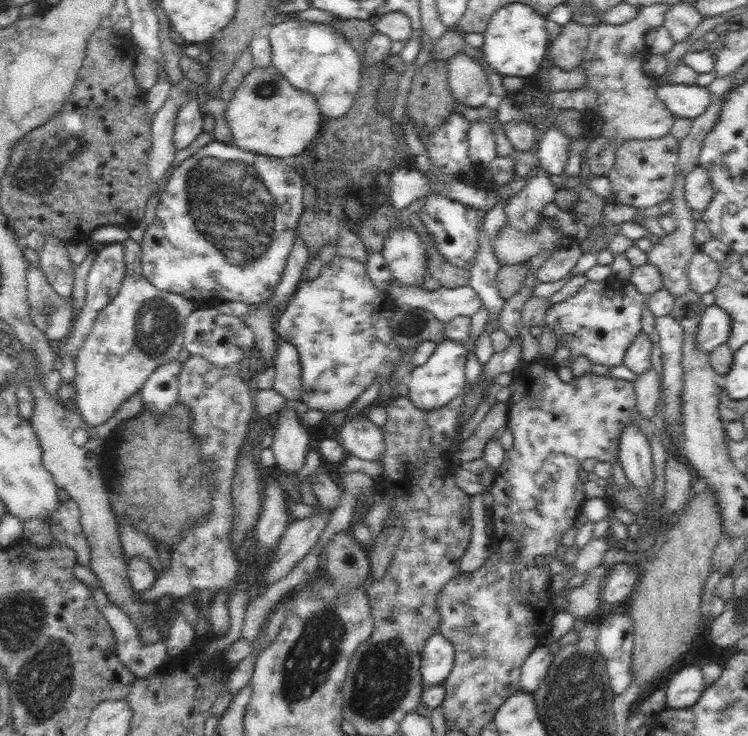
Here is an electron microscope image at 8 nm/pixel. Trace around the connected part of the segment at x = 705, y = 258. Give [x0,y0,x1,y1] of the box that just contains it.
[688,250,721,295]

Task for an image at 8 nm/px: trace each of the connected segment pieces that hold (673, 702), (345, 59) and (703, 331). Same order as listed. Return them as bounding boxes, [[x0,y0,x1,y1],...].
[[665,666,707,709],[268,20,361,118],[697,304,732,353]]

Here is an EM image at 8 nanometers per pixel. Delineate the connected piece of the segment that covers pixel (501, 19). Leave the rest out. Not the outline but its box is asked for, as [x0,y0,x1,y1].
[481,2,550,78]

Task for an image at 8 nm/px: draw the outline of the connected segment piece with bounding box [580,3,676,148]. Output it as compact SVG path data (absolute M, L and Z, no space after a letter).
M644 4L639 15L626 24L592 25L589 42L580 68L584 70L587 83L582 88L595 89L598 95L595 107L583 116L584 124L598 115L603 123L602 133L612 140L617 148L632 139L657 139L666 136L675 122L675 115L658 99L659 84L651 80L642 69L644 58L650 56L646 47L646 35L664 22L669 4Z

